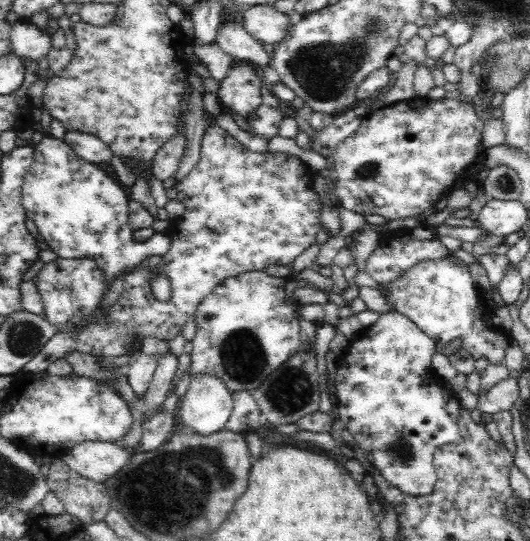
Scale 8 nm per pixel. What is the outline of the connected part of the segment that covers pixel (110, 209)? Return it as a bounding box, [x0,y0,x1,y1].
[21,133,170,288]

